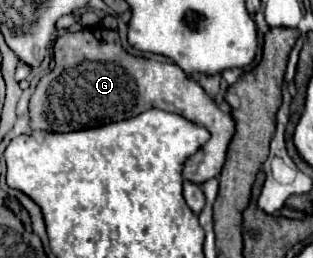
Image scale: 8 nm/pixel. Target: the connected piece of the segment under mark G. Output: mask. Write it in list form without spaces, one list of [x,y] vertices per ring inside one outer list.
[[[88,27],[76,33],[66,31],[60,35],[54,43],[54,69],[46,75],[36,85],[36,91],[30,99],[30,125],[32,131],[74,131],[74,129],[88,129],[94,125],[106,125],[110,121],[124,121],[130,119],[142,111],[148,109],[162,109],[170,111],[176,115],[182,115],[184,119],[192,121],[198,127],[206,127],[210,131],[210,141],[202,145],[192,157],[186,159],[182,175],[184,179],[192,183],[204,183],[210,177],[218,177],[220,169],[226,159],[226,149],[228,143],[234,135],[234,119],[230,113],[222,111],[210,95],[198,85],[196,79],[188,77],[186,71],[182,71],[176,63],[162,63],[154,59],[144,59],[144,57],[134,57],[124,51],[122,41],[118,31],[110,29],[100,29],[100,27]]]

